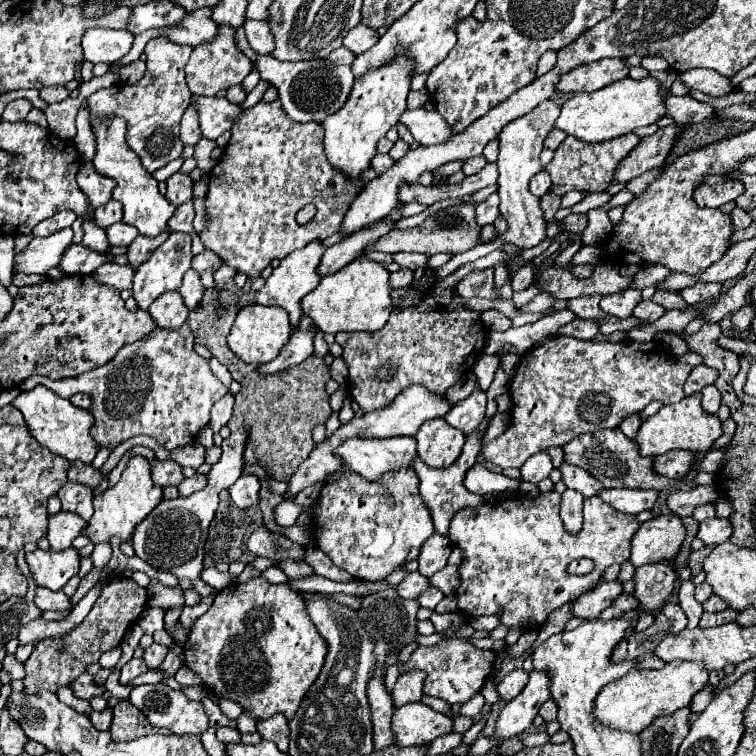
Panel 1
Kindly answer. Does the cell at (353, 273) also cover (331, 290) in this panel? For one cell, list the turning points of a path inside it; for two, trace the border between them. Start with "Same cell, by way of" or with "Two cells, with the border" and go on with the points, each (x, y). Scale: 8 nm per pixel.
Same cell, by way of (346, 276)

